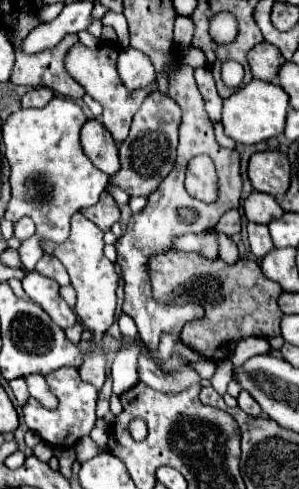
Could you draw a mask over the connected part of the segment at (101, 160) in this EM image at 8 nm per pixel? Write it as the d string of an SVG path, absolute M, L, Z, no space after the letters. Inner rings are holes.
M88 120L80 132L80 144L86 156L92 160L92 164L104 174L112 176L120 170L118 148L102 122Z

